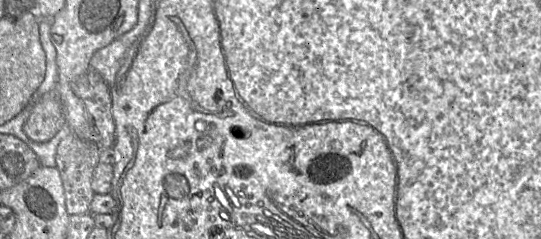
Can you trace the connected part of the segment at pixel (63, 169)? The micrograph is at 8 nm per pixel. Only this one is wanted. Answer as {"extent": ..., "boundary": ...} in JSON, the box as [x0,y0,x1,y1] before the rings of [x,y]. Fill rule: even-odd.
{"extent":[56,133,100,215],"boundary":[[[74,133],[63,138],[57,146],[56,168],[62,179],[69,215],[90,212],[95,195],[92,178],[99,163],[99,153],[100,149],[94,142],[81,139]]]}

